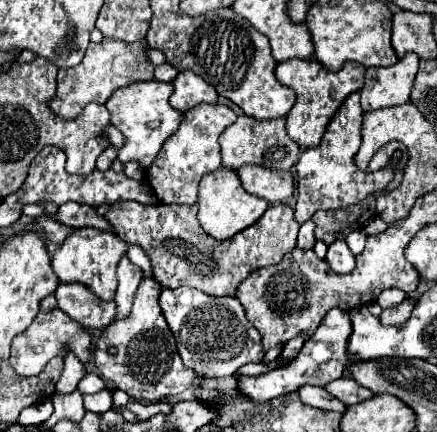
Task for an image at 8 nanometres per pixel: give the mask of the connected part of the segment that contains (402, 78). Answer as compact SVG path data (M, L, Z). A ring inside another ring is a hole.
M406 53L396 65L366 69L366 83L360 91L362 109L372 111L408 103L418 71L418 61L420 57L416 57L414 53Z

